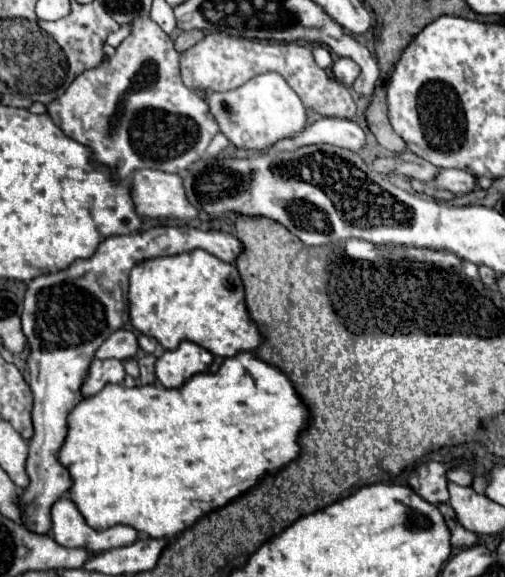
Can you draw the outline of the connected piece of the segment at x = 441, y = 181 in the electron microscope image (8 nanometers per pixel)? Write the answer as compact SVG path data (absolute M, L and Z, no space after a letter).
M439 170L435 180L435 188L449 190L455 196L463 196L475 188L475 178L465 170Z

